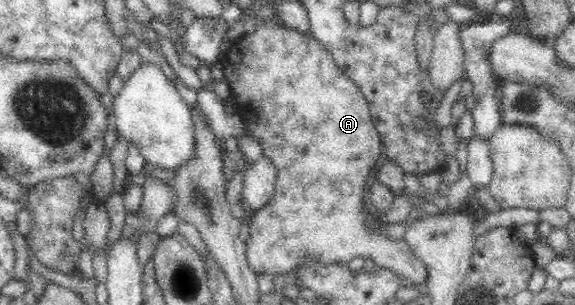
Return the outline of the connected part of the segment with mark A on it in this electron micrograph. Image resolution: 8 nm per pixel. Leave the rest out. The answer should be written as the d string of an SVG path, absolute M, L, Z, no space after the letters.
M276 17L267 20L256 18L255 23L256 32L241 36L221 58L236 112L251 128L253 138L262 145L263 154L278 170L272 200L254 212L249 226L245 255L250 271L256 276L292 273L302 264L306 252L322 262L346 262L362 256L404 277L408 285L425 288L429 272L406 241L394 241L377 230L370 233L364 225L362 190L370 172L385 160L366 97L358 85L338 68L333 56L312 36L307 38L302 33L287 30Z

